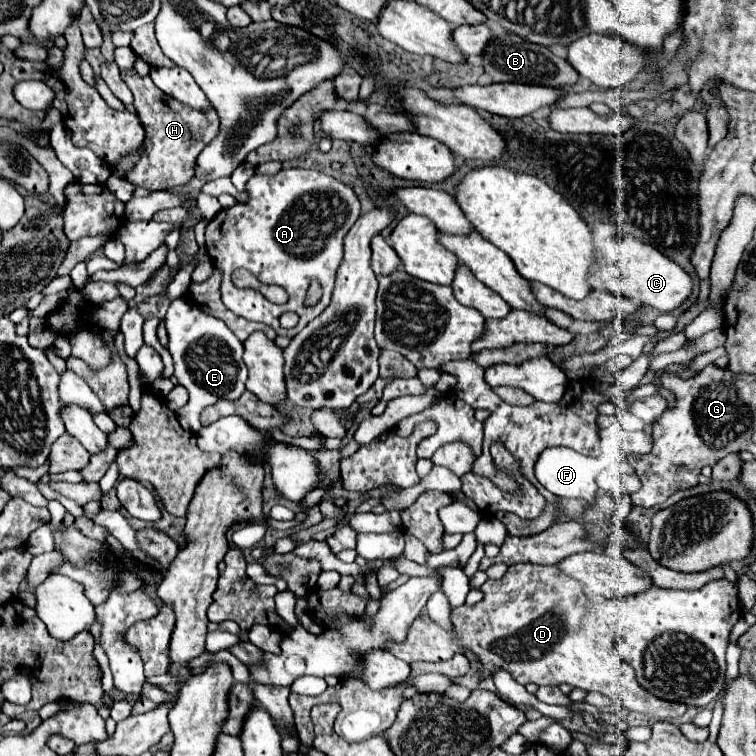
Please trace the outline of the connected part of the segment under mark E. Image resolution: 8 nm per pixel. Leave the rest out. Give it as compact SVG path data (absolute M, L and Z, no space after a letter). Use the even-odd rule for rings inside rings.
M177 298L171 302L165 314L165 328L169 334L167 350L175 364L175 378L189 392L189 402L183 406L177 416L179 424L197 434L201 430L199 414L205 406L215 404L217 400L237 400L245 392L247 368L243 364L243 344L239 338L223 324L219 318L213 318L201 312L193 302Z

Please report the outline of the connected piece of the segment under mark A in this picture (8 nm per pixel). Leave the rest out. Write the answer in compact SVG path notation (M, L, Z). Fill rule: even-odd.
M283 168L281 172L277 172L273 176L257 176L255 174L245 184L245 192L249 196L247 202L241 202L241 204L231 206L231 208L223 208L207 224L207 246L205 248L207 248L209 258L213 260L213 266L219 268L223 274L221 296L223 296L223 302L227 304L227 308L241 318L247 318L253 322L263 322L263 324L271 326L277 334L293 338L313 320L313 316L319 316L331 302L331 294L333 294L333 286L335 286L335 274L337 274L337 268L343 260L343 238L359 218L359 200L357 200L351 186L347 186L347 184L343 184L343 182L335 180L333 176L327 176L323 172L305 170L305 168ZM237 268L249 270L261 284L277 284L277 286L285 288L289 294L289 302L279 306L279 304L269 302L259 290L235 288L231 284L231 272ZM311 280L321 282L323 298L317 306L307 308L307 306L303 306L303 300L307 296L307 288L309 288ZM283 312L297 312L299 324L291 330L281 328L279 316Z

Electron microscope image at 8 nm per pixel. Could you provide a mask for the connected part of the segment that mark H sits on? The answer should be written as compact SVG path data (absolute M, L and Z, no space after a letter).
M135 70L121 72L121 78L135 96L133 106L139 112L139 120L147 132L141 158L125 178L131 184L143 186L147 190L165 190L189 184L189 180L195 176L195 160L199 152L217 134L217 114L213 110L201 112L183 102L177 102L175 98L161 92L149 76L139 76Z

